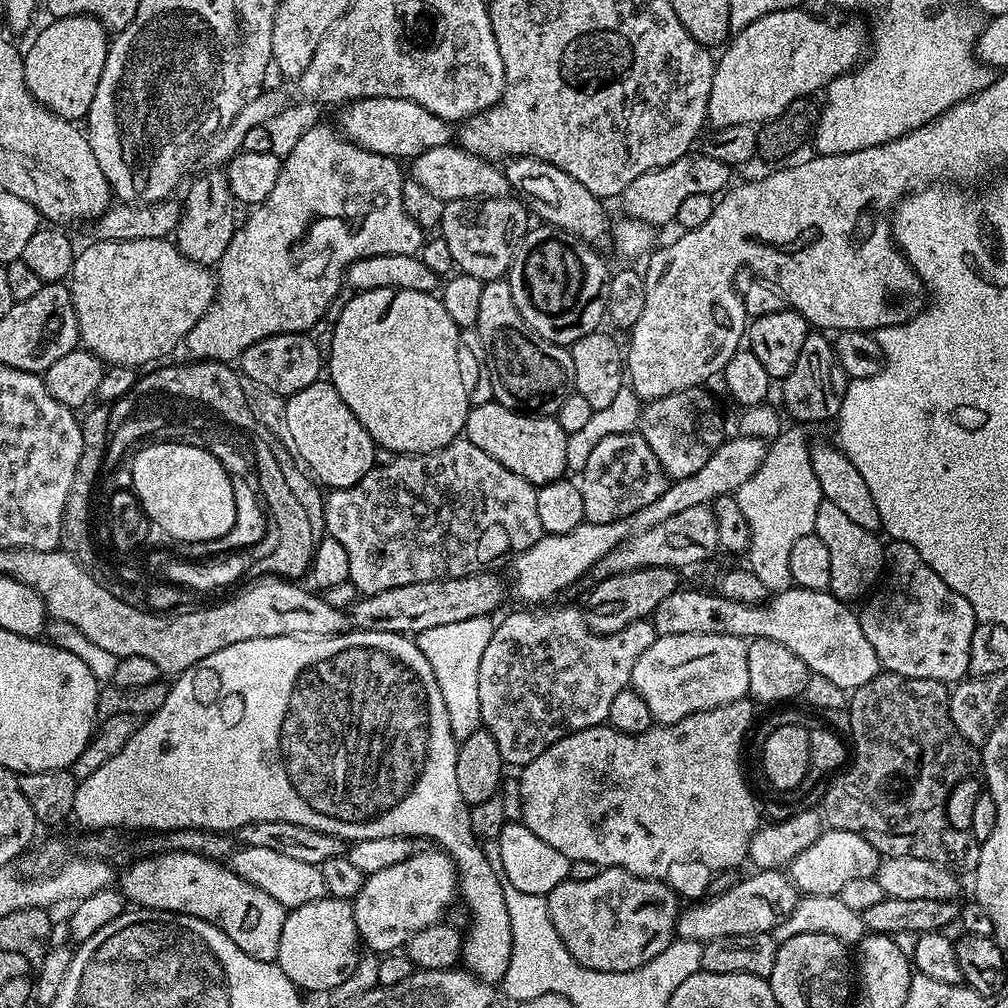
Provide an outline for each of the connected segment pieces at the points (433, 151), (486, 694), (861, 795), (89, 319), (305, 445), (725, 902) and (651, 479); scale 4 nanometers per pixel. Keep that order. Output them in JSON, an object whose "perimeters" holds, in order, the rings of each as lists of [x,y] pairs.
{"perimeters":[[[[449,142],[434,146],[412,161],[411,179],[420,183],[425,190],[430,190],[438,198],[449,200],[479,200],[494,196],[508,196],[510,181],[493,161],[484,160],[478,154],[470,154],[465,148]]],[[[579,607],[552,608],[549,612],[512,612],[504,621],[499,621],[485,652],[482,654],[482,663],[478,666],[478,706],[480,707],[480,722],[483,731],[488,732],[490,738],[494,738],[494,743],[498,745],[498,754],[503,758],[505,765],[512,767],[513,764],[516,770],[523,769],[525,764],[534,762],[534,758],[538,758],[538,754],[542,754],[550,746],[554,746],[554,742],[558,742],[564,736],[605,723],[610,714],[610,706],[614,703],[614,698],[616,695],[622,694],[624,688],[631,685],[634,665],[638,663],[638,658],[642,658],[642,654],[646,654],[646,650],[650,650],[650,646],[654,646],[656,637],[657,634],[651,619],[635,620],[630,622],[630,626],[617,632],[603,634],[592,632],[584,620],[583,611]]],[[[883,670],[870,678],[866,686],[851,689],[846,715],[852,727],[850,748],[856,753],[853,756],[851,753],[846,771],[827,785],[822,819],[829,829],[837,828],[865,836],[880,851],[881,857],[922,858],[972,874],[979,864],[981,841],[975,840],[971,832],[954,830],[954,826],[950,826],[946,818],[946,802],[950,798],[950,790],[954,790],[958,782],[977,775],[982,756],[977,745],[958,734],[950,718],[949,695],[949,685],[941,680],[906,678]]],[[[138,238],[137,240],[101,240],[97,239],[95,241],[96,244],[92,244],[89,246],[89,248],[84,248],[75,253],[74,259],[72,261],[72,270],[70,273],[70,291],[72,294],[72,305],[74,306],[74,310],[76,311],[76,321],[78,322],[78,326],[80,327],[80,339],[79,343],[83,345],[87,351],[93,352],[95,356],[104,361],[105,365],[108,366],[123,366],[125,368],[135,368],[139,369],[141,367],[140,364],[148,364],[151,365],[153,362],[160,362],[163,361],[165,358],[163,356],[168,356],[171,354],[172,351],[175,350],[176,347],[179,346],[181,347],[182,341],[188,337],[190,334],[190,330],[196,325],[198,322],[198,318],[202,318],[202,314],[204,311],[209,308],[210,305],[212,305],[212,298],[216,294],[216,281],[214,279],[213,273],[209,271],[205,265],[202,264],[195,264],[190,258],[186,258],[185,256],[182,255],[182,253],[179,252],[179,250],[176,248],[175,243],[171,239],[165,238],[162,240],[159,240],[158,238]]],[[[327,379],[315,380],[306,390],[285,399],[287,439],[303,467],[325,489],[354,486],[377,463],[377,445],[358,422],[358,418],[342,402],[342,394]]],[[[765,869],[730,887],[709,903],[707,900],[690,904],[677,917],[677,935],[683,940],[708,941],[726,935],[771,933],[793,912],[800,897],[799,889],[791,877],[777,869]]],[[[639,431],[611,432],[596,443],[590,458],[586,458],[586,466],[578,473],[584,520],[590,524],[624,520],[650,506],[667,490],[669,483],[658,458]]]]}

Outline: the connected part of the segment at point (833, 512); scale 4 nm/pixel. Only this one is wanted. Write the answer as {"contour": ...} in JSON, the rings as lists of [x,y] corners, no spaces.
{"contour":[[[822,500],[818,506],[813,533],[818,538],[822,538],[826,551],[830,553],[828,588],[832,595],[842,601],[852,602],[855,596],[863,597],[881,579],[885,549],[881,537],[870,530],[862,530],[862,526],[857,526],[839,506],[834,506],[834,502]]]}

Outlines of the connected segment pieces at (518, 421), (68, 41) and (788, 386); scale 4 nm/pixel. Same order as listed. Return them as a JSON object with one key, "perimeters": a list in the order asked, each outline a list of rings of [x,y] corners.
{"perimeters":[[[[495,402],[477,404],[469,407],[463,435],[470,442],[474,442],[474,446],[478,446],[478,450],[486,450],[486,454],[490,454],[490,458],[502,462],[502,466],[506,466],[506,470],[518,474],[526,482],[530,482],[534,486],[554,483],[565,475],[568,468],[568,463],[566,462],[568,433],[564,432],[558,421],[548,414],[517,412],[515,408],[508,408],[505,404]]],[[[61,16],[53,19],[36,36],[36,41],[23,53],[24,77],[30,94],[48,111],[64,120],[80,122],[87,117],[90,102],[94,102],[94,94],[98,90],[98,82],[102,78],[104,63],[108,57],[110,43],[109,33],[99,20],[93,16]]],[[[809,331],[806,343],[798,354],[798,362],[794,362],[794,370],[790,370],[790,374],[782,381],[785,408],[783,411],[788,411],[796,419],[793,421],[803,422],[805,425],[816,424],[819,420],[835,421],[840,415],[844,391],[850,383],[838,362],[833,341],[824,336],[827,335],[823,331]]]]}

